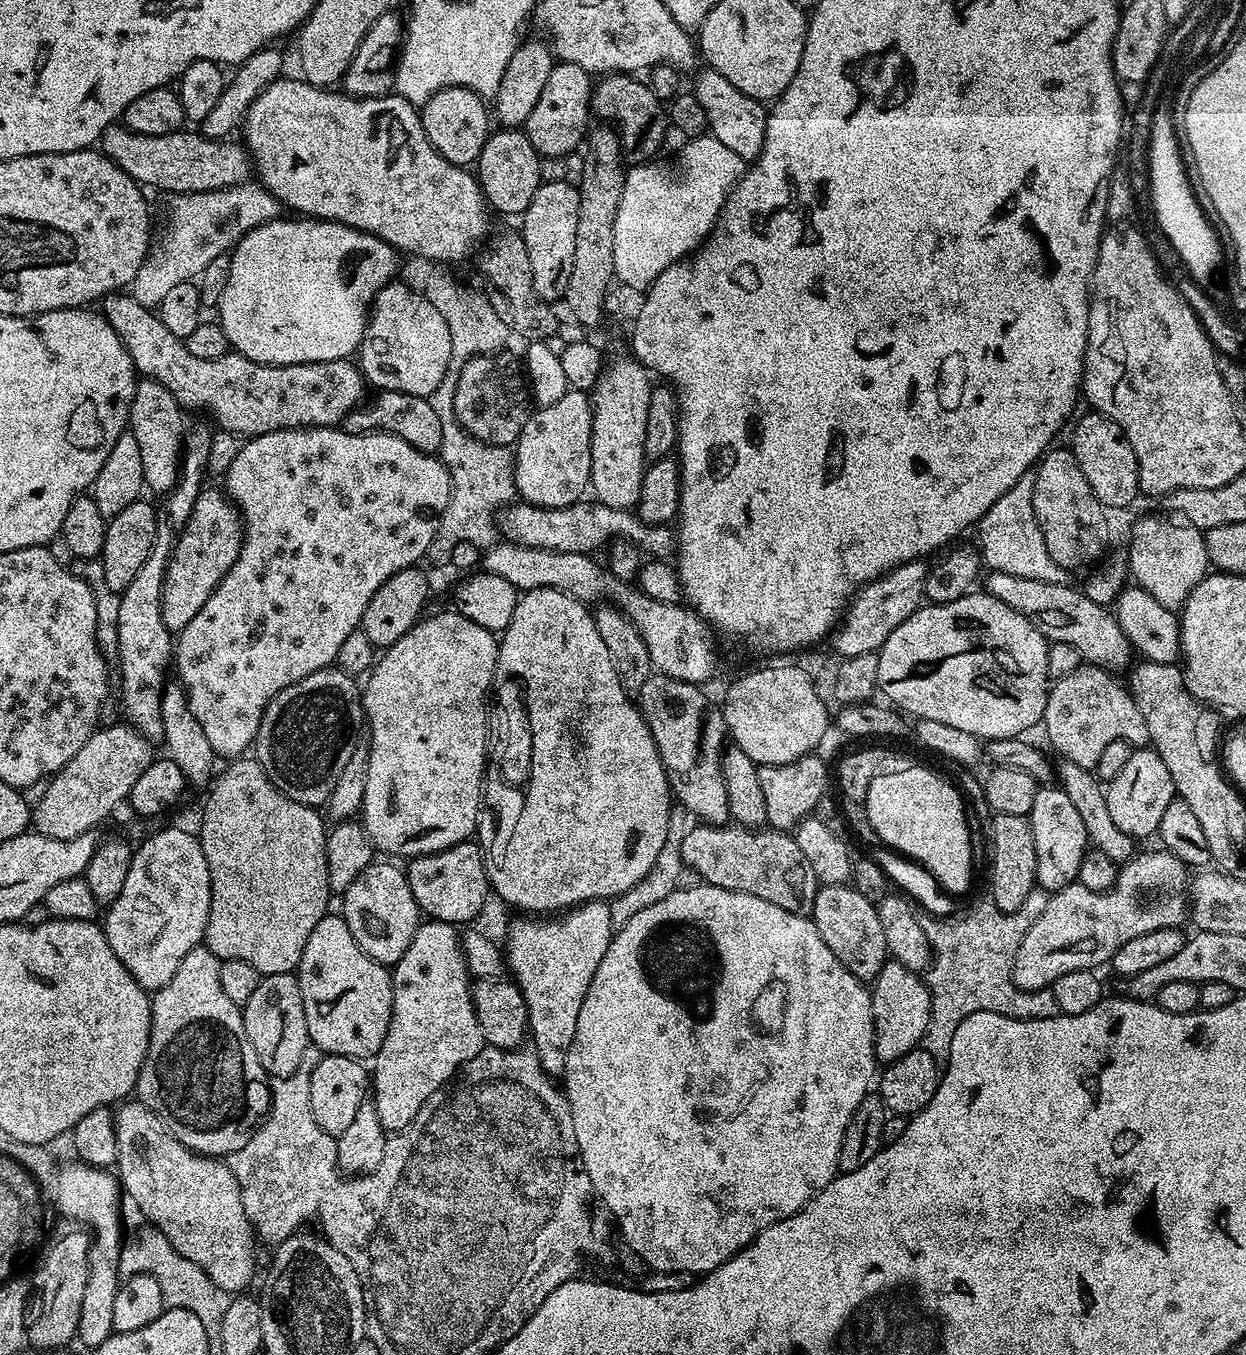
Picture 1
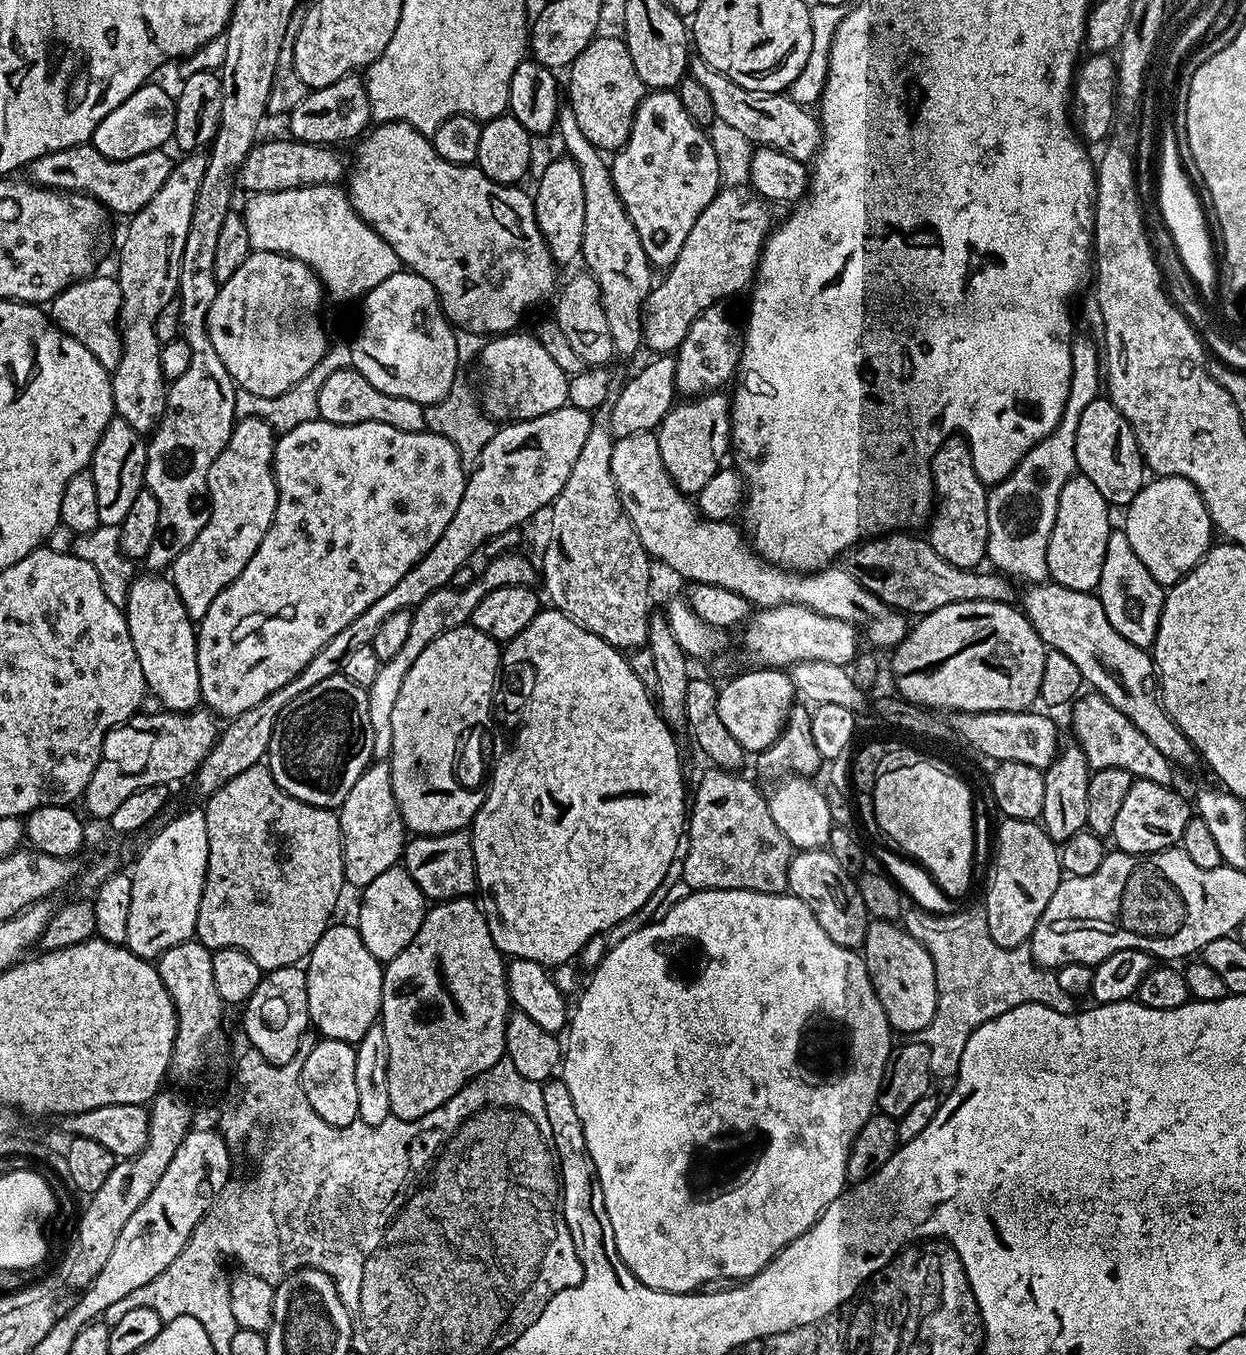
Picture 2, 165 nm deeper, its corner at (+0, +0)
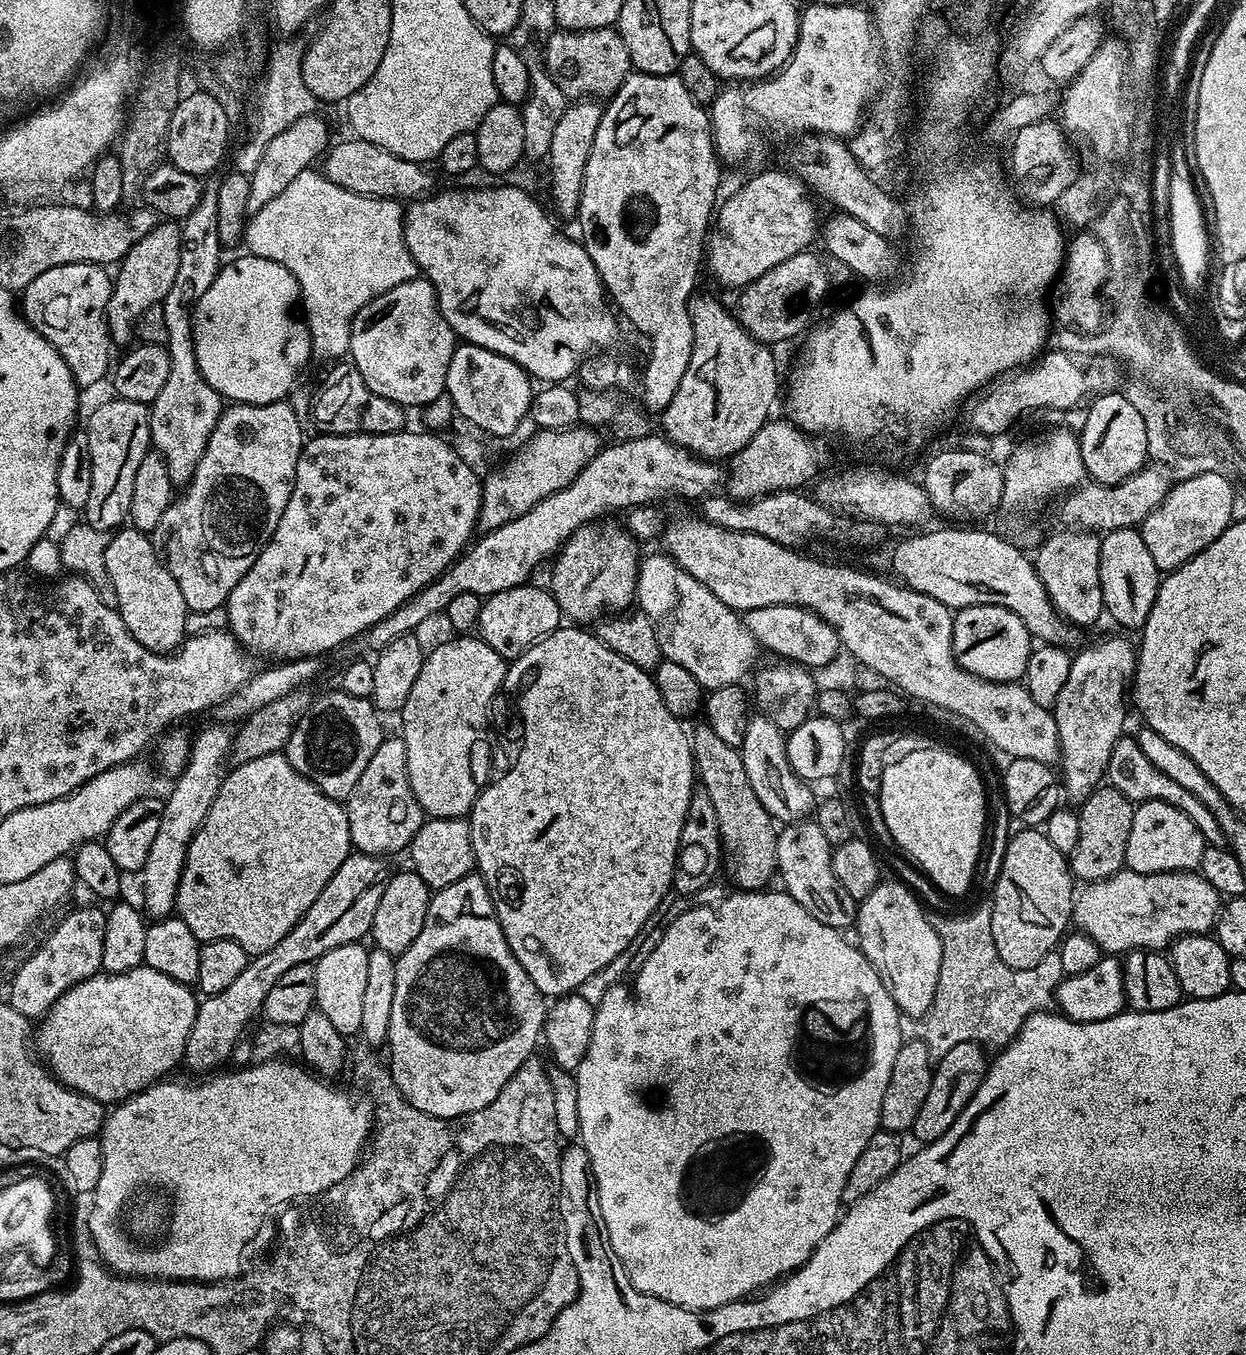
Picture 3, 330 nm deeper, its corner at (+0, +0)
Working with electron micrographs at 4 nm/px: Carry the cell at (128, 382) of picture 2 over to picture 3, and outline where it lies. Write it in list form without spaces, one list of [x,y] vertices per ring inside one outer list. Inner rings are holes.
[[[158,222],[146,238],[142,238],[124,255],[114,272],[107,315],[108,333],[117,345],[128,346],[137,339],[138,325],[146,312],[157,307],[170,286],[174,286],[179,257],[180,224],[176,222]]]

